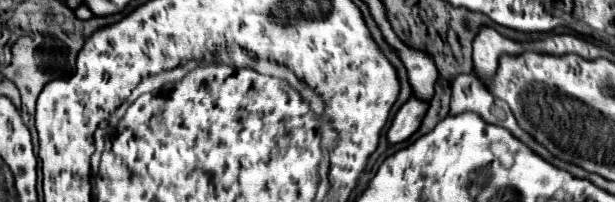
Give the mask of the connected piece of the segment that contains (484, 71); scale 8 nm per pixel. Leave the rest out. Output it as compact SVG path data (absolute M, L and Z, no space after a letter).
M484 26L480 34L473 40L473 67L480 76L492 78L498 68L498 58L502 54L522 54L528 52L530 46L516 46L514 40L504 38L494 28Z

